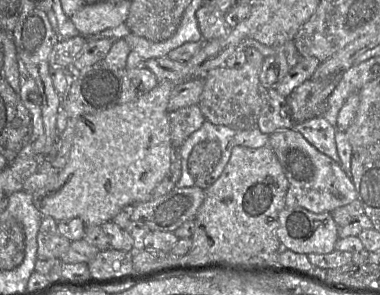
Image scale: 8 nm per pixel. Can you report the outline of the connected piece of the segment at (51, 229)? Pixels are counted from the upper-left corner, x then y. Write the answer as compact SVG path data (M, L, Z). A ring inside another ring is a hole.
M43 217L37 235L37 259L59 259L67 253L71 241L63 237L57 229L57 221Z

